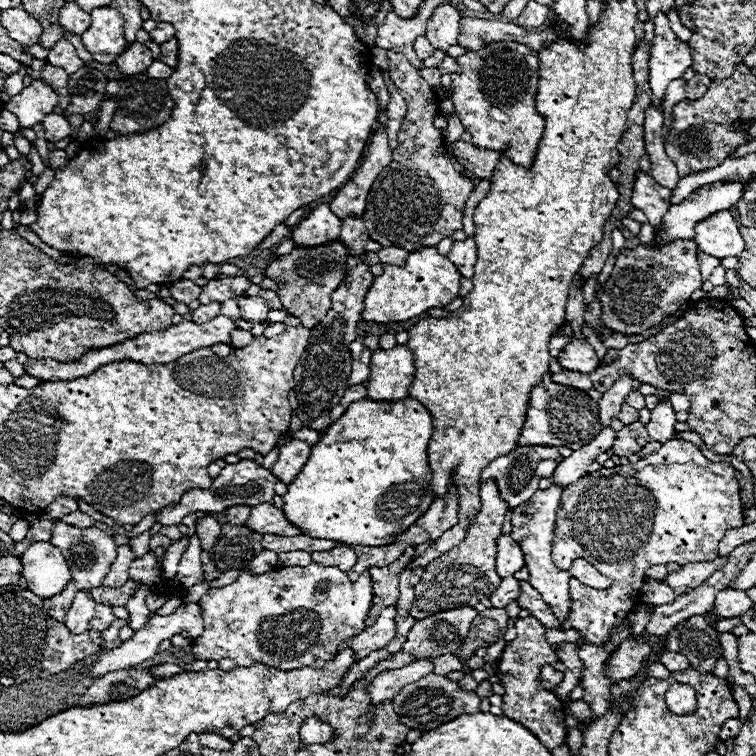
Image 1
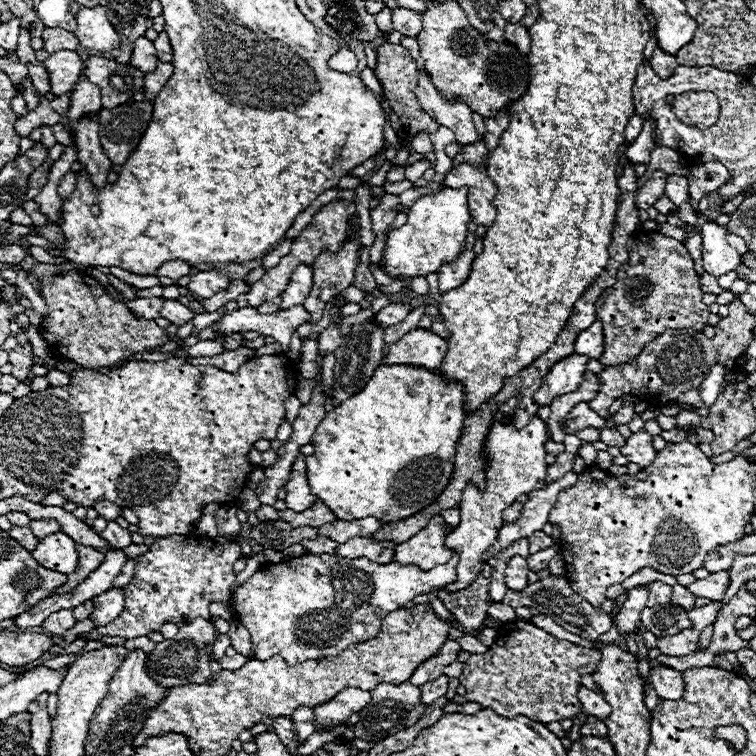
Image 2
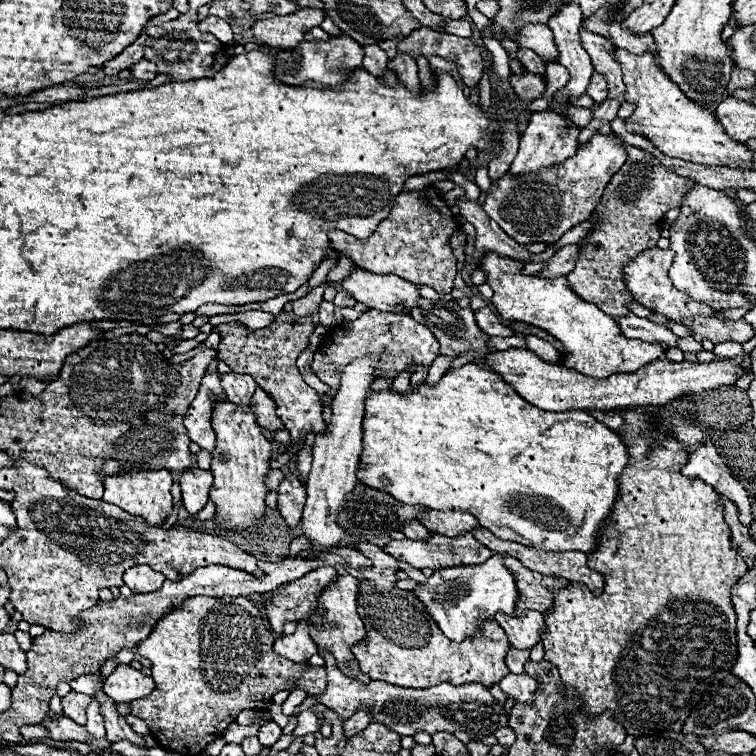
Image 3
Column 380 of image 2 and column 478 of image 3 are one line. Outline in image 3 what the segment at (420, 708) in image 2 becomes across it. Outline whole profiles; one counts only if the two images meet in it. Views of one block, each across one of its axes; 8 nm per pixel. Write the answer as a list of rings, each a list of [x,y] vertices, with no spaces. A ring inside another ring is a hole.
[[[318,648],[318,654],[324,658],[326,668],[326,692],[318,696],[320,704],[334,710],[336,714],[350,718],[360,704],[370,704],[370,712],[374,716],[374,722],[382,722],[400,736],[414,736],[418,730],[424,730],[428,734],[432,732],[454,732],[458,740],[470,742],[470,740],[482,740],[490,734],[494,734],[498,728],[508,726],[508,714],[504,710],[504,704],[496,704],[496,700],[490,694],[490,688],[482,684],[440,684],[436,688],[398,688],[394,684],[376,682],[370,684],[358,684],[358,680],[344,676],[334,662],[334,656],[330,656],[328,650]]]

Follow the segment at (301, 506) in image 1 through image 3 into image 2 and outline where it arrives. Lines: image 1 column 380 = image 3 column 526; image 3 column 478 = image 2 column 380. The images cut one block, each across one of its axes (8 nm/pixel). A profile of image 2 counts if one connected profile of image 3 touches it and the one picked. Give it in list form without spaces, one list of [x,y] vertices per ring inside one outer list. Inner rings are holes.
[[[380,366],[376,368],[374,376],[370,378],[370,382],[364,386],[362,392],[358,392],[356,396],[340,402],[332,412],[328,412],[326,420],[320,422],[316,436],[314,436],[314,448],[316,452],[312,456],[306,458],[306,474],[308,474],[308,486],[310,492],[322,500],[338,520],[360,520],[360,518],[368,518],[374,516],[378,518],[382,524],[390,524],[390,522],[398,522],[404,520],[416,512],[420,512],[422,508],[426,508],[428,504],[432,504],[438,494],[448,486],[448,480],[452,476],[452,468],[454,468],[454,444],[462,434],[462,424],[464,424],[464,392],[460,386],[454,384],[446,384],[444,378],[436,372],[428,372],[424,368],[408,368],[408,366]]]

